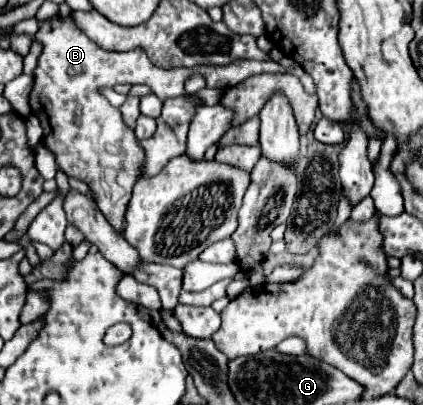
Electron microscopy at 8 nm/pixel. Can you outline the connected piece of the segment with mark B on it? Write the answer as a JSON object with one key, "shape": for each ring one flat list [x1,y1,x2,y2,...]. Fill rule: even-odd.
{"shape":[[54,16,46,22,40,22,34,40,42,44,42,54,34,68,34,86,30,92,30,110,38,116,44,128,42,144,56,156,56,164,72,178,84,180,92,196,102,210,110,226,118,234,124,231,125,214,132,196,134,182,142,176,144,152,138,146,134,130,128,128,120,116,120,110,114,108,100,92,104,88,114,88,118,84,147,84,161,101,176,96,186,96,184,82,190,74,204,74,208,88,226,90,238,82,262,74,262,72,290,72,298,76,304,88,316,96,316,86,300,66,294,70,280,66,278,62,258,62,258,60,238,60,228,66,202,66,202,68,176,68,162,70,156,68,144,50,128,52,110,52,102,50,92,42,72,20,72,16,60,18]]}

